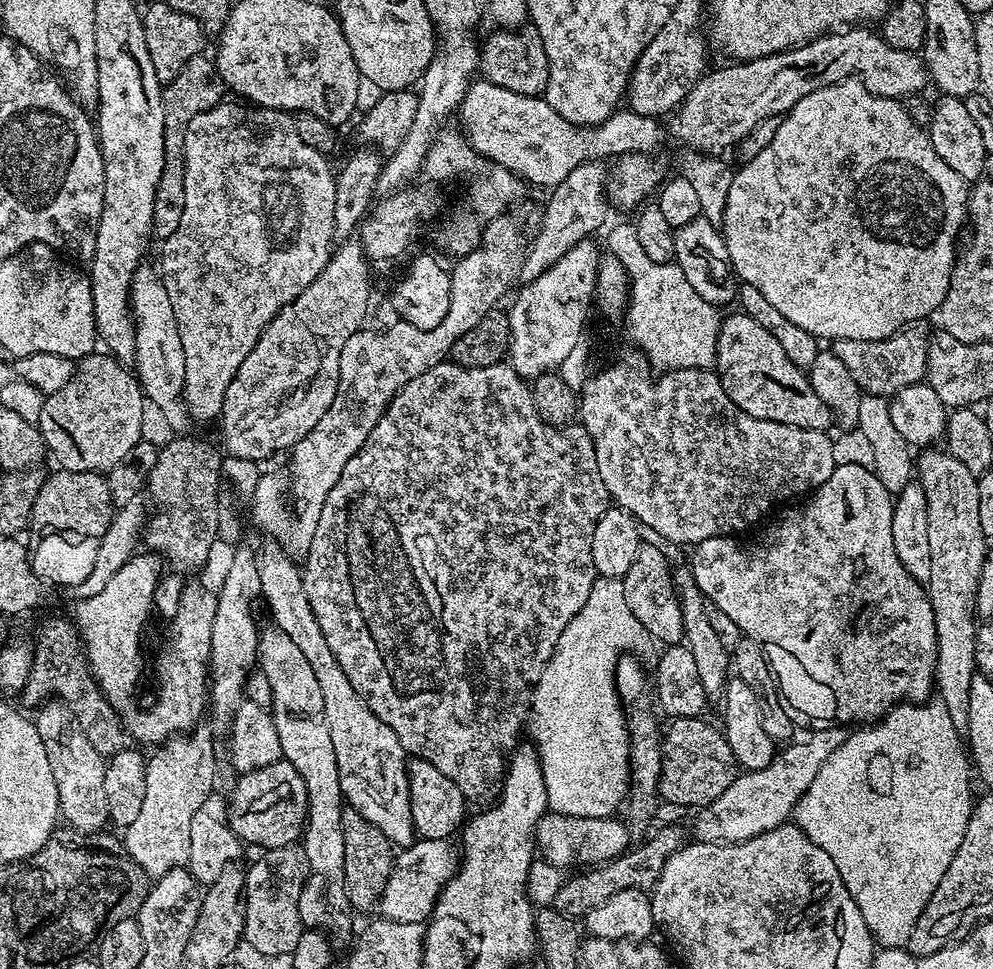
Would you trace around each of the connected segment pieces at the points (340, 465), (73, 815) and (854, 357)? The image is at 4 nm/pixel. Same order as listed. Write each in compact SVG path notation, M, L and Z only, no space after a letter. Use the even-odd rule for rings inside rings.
M512 214L496 216L489 222L484 232L480 235L480 244L475 250L466 256L461 256L455 261L456 265L451 265L450 271L452 281L450 282L450 310L434 330L418 330L409 328L403 322L395 322L389 328L384 328L381 332L368 332L361 330L350 334L346 338L346 346L342 346L342 358L340 359L340 377L338 378L338 390L334 394L334 402L330 402L330 410L318 418L318 423L306 438L302 438L296 443L296 447L291 449L292 456L292 496L300 505L296 508L296 516L292 516L290 509L284 505L284 496L280 493L280 480L276 476L261 475L257 482L257 488L250 495L252 501L252 520L264 532L269 532L269 537L280 538L283 532L296 532L296 545L290 548L291 555L296 558L307 557L310 550L310 542L314 534L314 526L318 526L318 514L322 514L322 506L334 490L334 482L346 470L346 462L354 458L354 454L360 452L360 448L370 438L370 430L378 426L382 414L388 408L388 403L418 374L426 374L434 366L445 363L452 355L454 342L466 334L473 326L478 326L482 318L486 318L497 307L496 304L503 298L508 287L520 276L520 267L524 264L526 255L526 236L520 229L518 221L512 217Z
M45 702L35 709L34 723L46 746L50 774L58 786L63 823L76 832L102 832L109 827L110 805L106 798L106 757L98 754L82 730L82 722L62 702Z
M909 326L885 340L833 340L830 350L841 360L861 393L891 398L896 392L925 379L928 336L920 326Z

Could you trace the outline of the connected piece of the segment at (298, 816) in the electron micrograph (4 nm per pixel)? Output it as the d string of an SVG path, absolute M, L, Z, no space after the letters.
M286 759L274 766L262 766L239 777L228 800L228 825L245 845L257 844L260 850L287 848L304 835L304 821L308 819L308 791L302 774Z

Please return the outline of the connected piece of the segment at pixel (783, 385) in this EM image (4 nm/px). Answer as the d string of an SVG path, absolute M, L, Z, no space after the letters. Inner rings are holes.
M739 310L733 312L733 316L725 315L720 321L714 365L722 390L726 390L730 402L754 418L819 432L831 429L834 424L832 412L826 402L814 394L807 371L794 366L794 362L790 362L790 357L782 351L781 344L774 339L774 334L754 322L754 318Z

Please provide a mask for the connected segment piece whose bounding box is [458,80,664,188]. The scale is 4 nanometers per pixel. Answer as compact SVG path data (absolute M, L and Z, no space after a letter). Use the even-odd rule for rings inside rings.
M485 80L469 85L458 109L459 116L461 131L477 153L506 166L529 185L545 188L555 187L574 167L588 160L598 162L630 152L653 155L664 140L661 123L651 115L620 108L600 124L574 125L558 115L542 96L518 95Z

